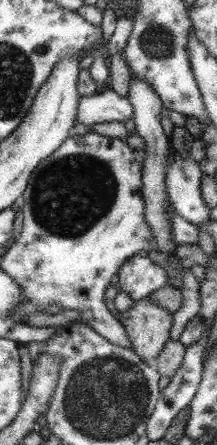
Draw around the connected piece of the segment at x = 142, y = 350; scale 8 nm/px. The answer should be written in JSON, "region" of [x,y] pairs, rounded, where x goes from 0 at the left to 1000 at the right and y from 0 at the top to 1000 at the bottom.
{"region":[[[687,667],[604,681],[539,717],[613,775],[613,793],[631,793],[650,811],[714,807],[742,793],[797,735],[797,708]]]}

